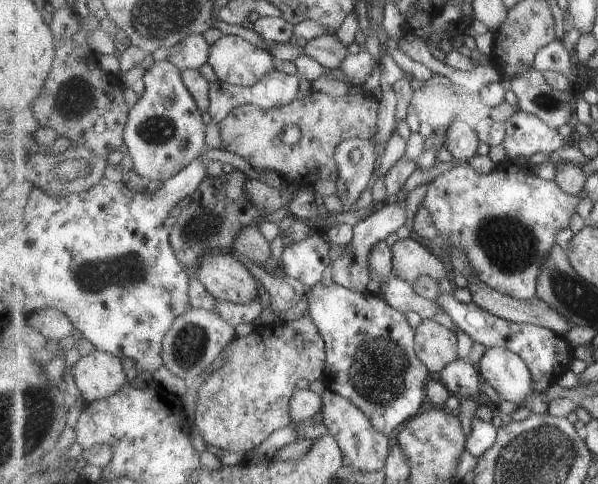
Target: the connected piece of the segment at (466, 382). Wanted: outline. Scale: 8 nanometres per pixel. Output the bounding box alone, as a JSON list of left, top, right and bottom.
[440,358,483,399]

